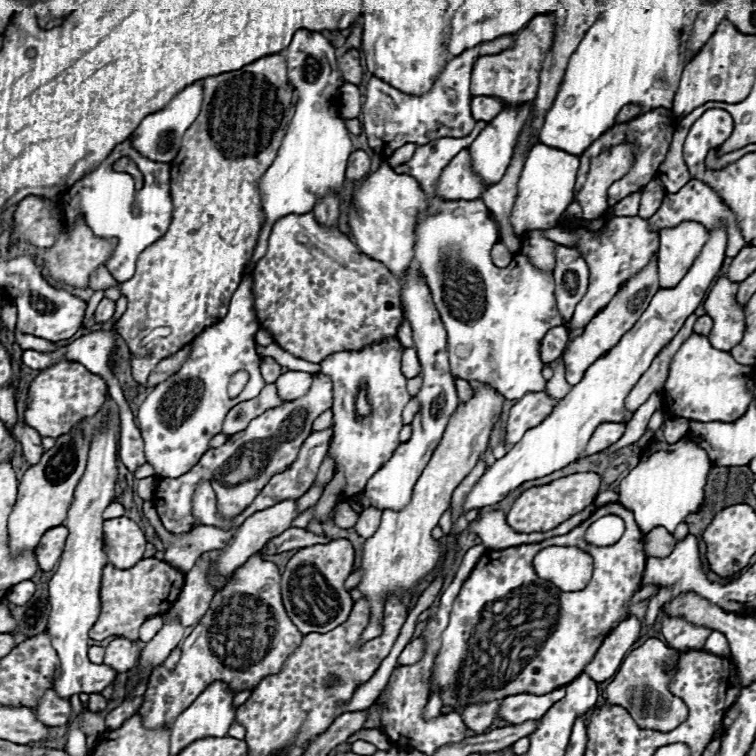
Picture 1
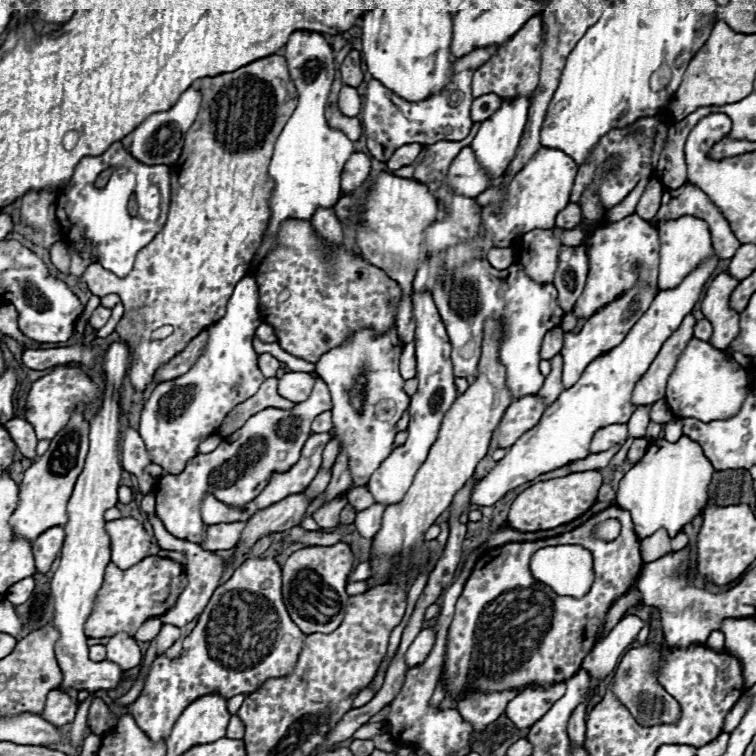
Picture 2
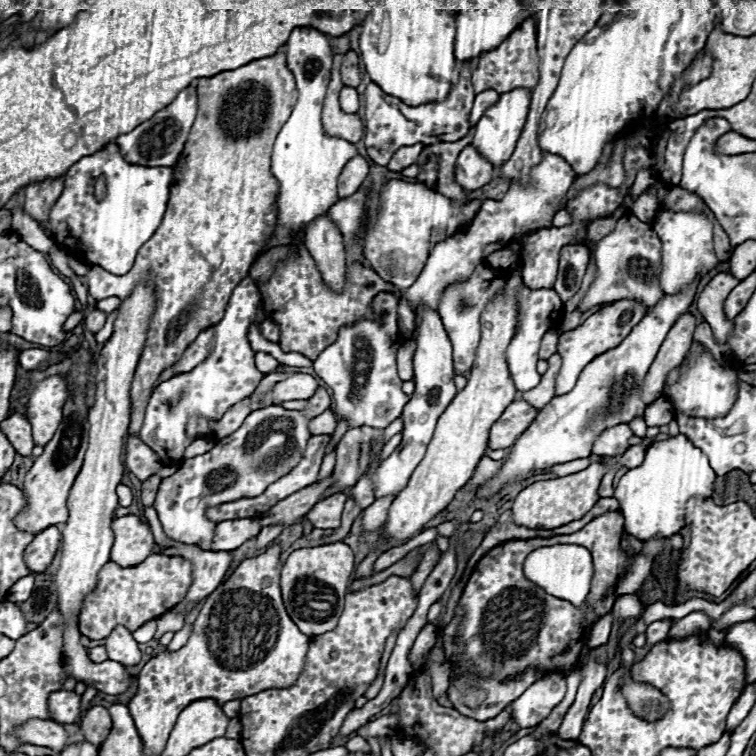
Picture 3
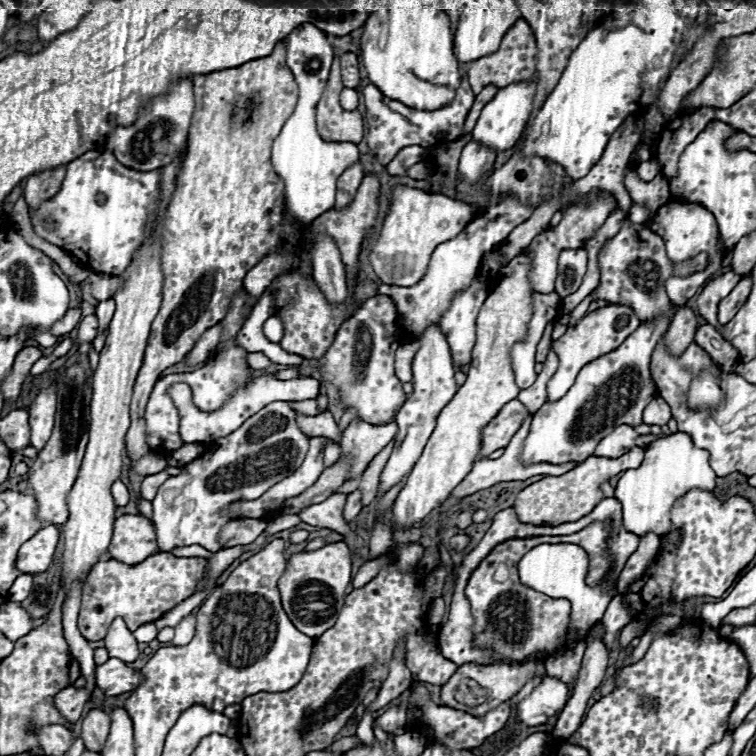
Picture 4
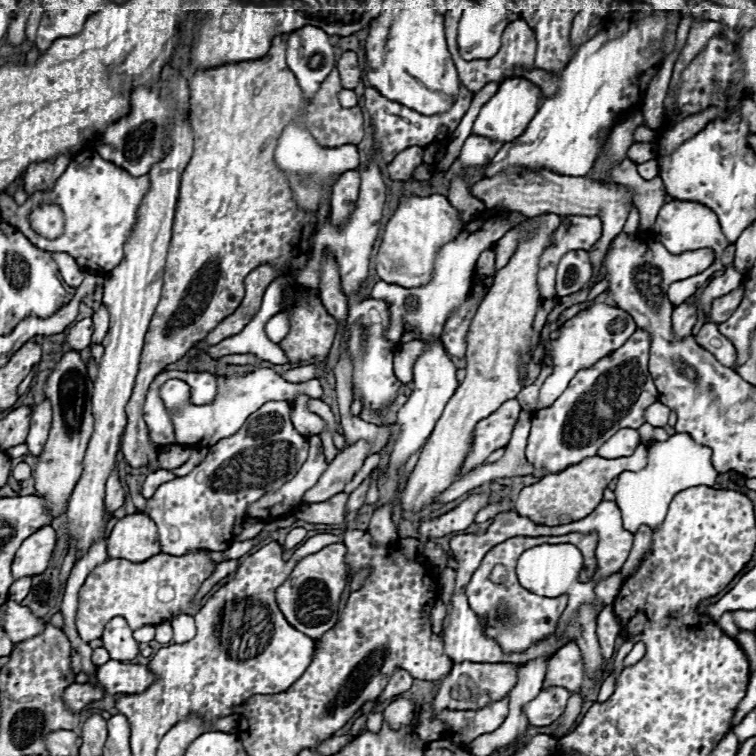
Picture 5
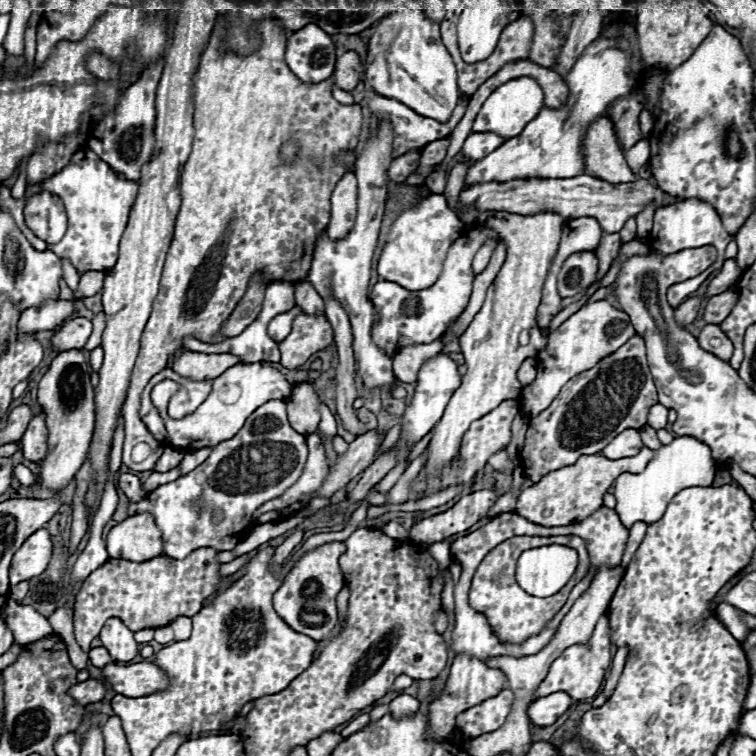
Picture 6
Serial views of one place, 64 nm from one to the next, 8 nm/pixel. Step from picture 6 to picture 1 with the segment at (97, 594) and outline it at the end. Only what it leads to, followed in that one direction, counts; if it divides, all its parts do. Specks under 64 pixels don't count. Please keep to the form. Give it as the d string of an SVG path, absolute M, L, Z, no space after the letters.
M144 558L128 570L118 570L112 564L108 564L102 576L102 590L100 590L102 606L98 620L90 628L90 638L104 640L108 636L126 636L130 640L138 640L138 628L148 618L168 612L176 602L182 586L184 586L184 574L158 558Z

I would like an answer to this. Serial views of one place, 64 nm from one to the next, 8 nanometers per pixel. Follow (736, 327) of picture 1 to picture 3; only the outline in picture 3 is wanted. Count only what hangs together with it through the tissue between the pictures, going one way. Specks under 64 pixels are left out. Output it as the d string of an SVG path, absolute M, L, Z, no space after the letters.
M716 274L696 300L700 314L714 328L714 336L718 336L722 342L726 342L732 328L732 320L722 316L722 300L726 300L734 286L738 286L738 278L732 274Z

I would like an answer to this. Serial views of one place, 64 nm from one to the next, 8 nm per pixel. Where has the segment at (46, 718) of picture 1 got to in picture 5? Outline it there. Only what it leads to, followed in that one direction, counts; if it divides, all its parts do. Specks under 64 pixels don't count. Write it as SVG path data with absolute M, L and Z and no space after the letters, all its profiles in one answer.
M72 684L70 688L66 688L66 692L62 694L62 698L66 700L66 706L74 712L80 712L84 706L88 706L94 700L100 700L104 696L104 690L96 684Z

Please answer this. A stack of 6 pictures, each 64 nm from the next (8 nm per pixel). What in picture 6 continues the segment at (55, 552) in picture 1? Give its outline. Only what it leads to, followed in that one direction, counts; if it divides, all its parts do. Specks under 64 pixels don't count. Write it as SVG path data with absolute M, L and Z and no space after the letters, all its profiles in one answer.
M40 528L14 554L14 560L12 560L10 570L8 570L10 586L14 586L22 580L30 580L34 576L40 576L46 570L50 556L52 556L50 534L46 528Z

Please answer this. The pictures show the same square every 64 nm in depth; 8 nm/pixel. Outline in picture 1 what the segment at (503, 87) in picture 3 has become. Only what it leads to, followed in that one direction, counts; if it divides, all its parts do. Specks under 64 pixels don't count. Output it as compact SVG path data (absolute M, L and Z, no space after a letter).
M536 16L526 24L514 44L506 50L502 50L496 56L486 56L486 68L474 68L472 70L472 94L484 94L484 96L498 96L504 100L506 106L520 106L524 102L532 102L538 90L538 76L542 70L544 54L548 52L554 38L554 22L550 16Z

